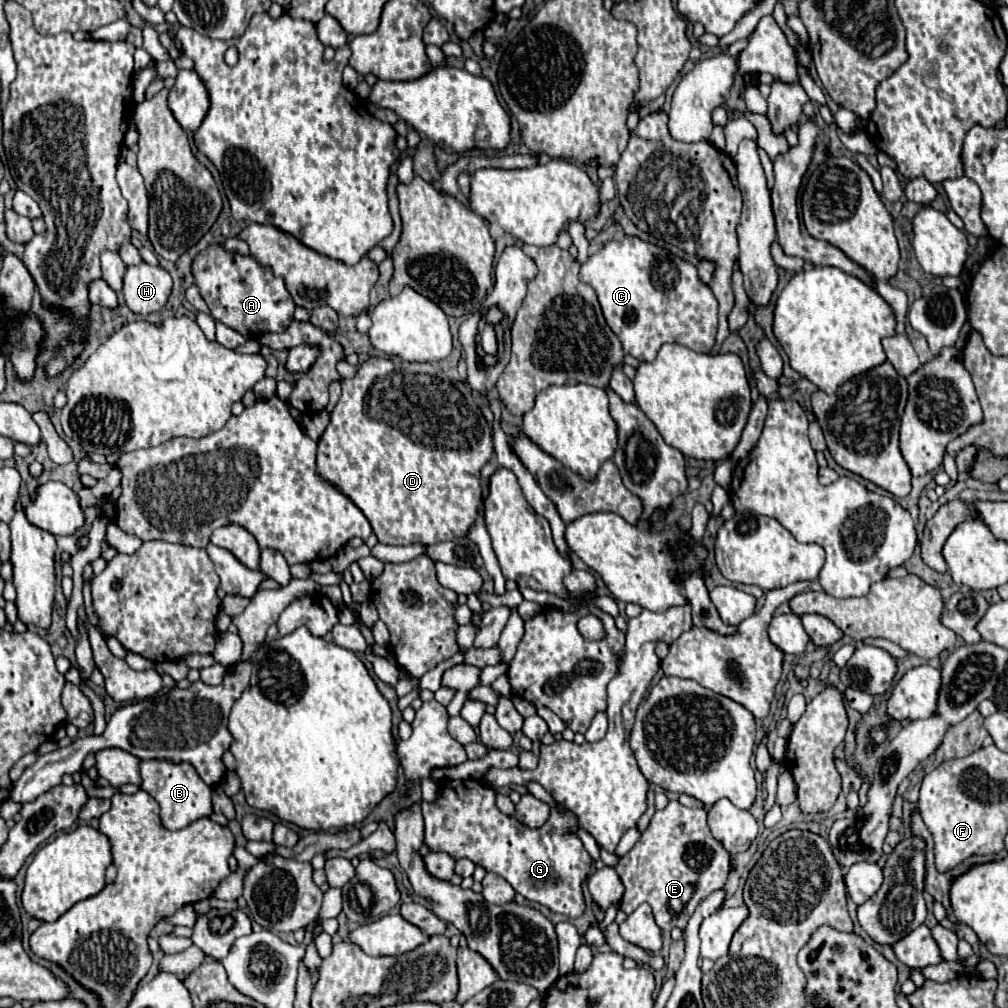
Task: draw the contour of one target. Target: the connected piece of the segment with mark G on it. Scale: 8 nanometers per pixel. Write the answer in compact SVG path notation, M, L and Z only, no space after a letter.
M449 780L441 784L441 796L437 802L427 804L423 802L423 818L425 818L425 844L431 848L431 852L447 852L455 860L459 858L471 858L477 866L487 868L487 872L495 872L503 876L515 892L523 894L527 900L539 902L553 912L565 914L569 918L577 918L585 912L585 900L583 900L583 882L591 868L591 856L583 848L581 840L577 838L577 818L573 812L565 810L559 812L557 808L551 810L549 820L545 826L531 830L519 820L505 816L495 806L495 790L489 786L483 786L479 780Z

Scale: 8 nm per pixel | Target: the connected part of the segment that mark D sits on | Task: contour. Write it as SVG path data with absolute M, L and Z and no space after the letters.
M369 358L367 362L361 364L361 370L357 372L355 378L343 380L343 394L337 402L337 406L331 412L331 420L323 436L319 438L319 450L317 450L317 468L319 474L335 484L345 496L349 496L357 508L367 516L371 522L371 528L375 536L379 538L381 544L391 544L391 546L407 546L407 544L437 544L443 540L455 540L461 536L467 536L469 528L473 526L477 518L477 510L481 504L481 484L479 484L479 472L481 468L489 462L493 456L493 428L487 424L487 420L481 414L481 408L477 400L473 398L471 390L455 380L455 386L451 378L441 370L435 368L433 364L417 364L417 362L393 362L387 358Z

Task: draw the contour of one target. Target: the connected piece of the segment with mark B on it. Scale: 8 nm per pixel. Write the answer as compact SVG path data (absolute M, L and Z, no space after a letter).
M143 760L141 762L141 788L151 794L161 806L161 822L167 830L181 830L191 822L211 816L211 788L199 778L191 764L173 764L165 760Z

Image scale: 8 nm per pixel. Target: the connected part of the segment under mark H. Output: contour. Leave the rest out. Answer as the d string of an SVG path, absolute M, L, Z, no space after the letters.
M129 266L125 274L123 296L131 312L147 316L165 308L171 294L171 276L161 266Z

